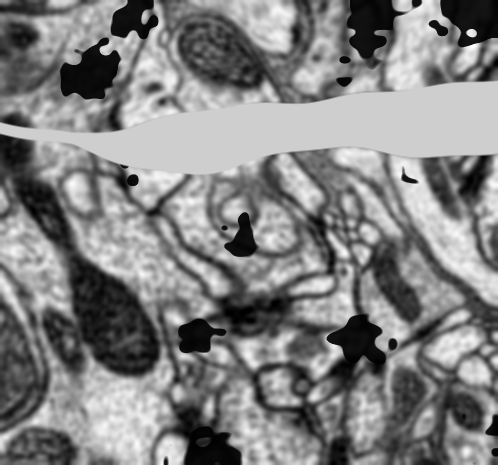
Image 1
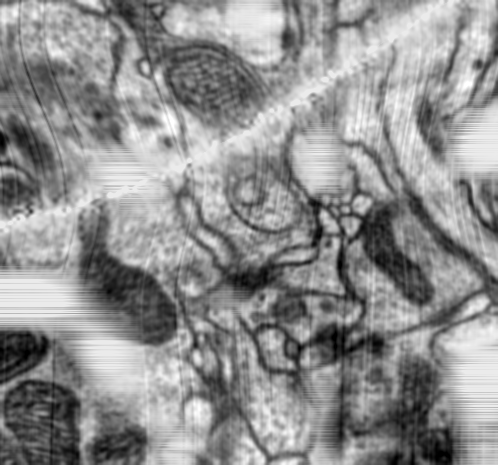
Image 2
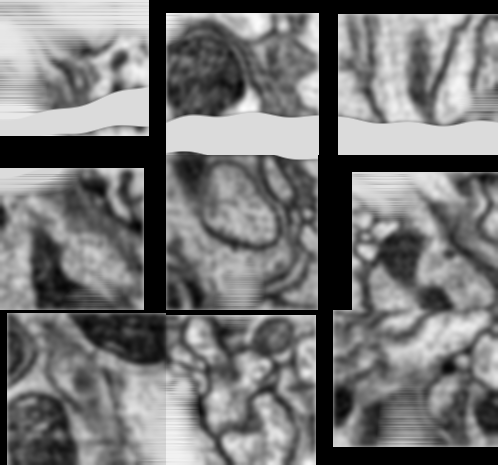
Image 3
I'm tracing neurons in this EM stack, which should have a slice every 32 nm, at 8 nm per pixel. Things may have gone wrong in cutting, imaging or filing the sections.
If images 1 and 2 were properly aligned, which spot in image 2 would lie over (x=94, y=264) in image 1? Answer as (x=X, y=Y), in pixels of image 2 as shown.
(x=114, y=260)

